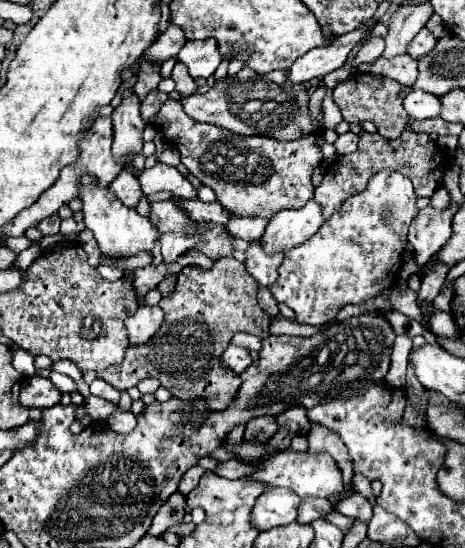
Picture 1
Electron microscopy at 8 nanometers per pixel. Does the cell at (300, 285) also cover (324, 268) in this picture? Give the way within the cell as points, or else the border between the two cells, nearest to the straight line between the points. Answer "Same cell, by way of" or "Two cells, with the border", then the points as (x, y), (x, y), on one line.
Same cell, by way of (310, 274)

